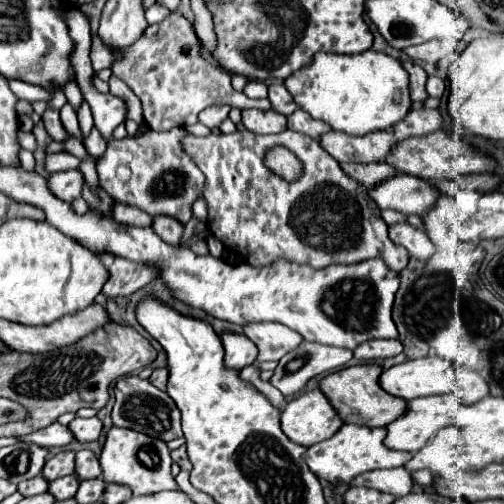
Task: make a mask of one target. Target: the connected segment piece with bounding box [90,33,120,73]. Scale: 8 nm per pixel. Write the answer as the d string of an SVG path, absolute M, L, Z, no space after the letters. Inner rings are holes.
M94 33L92 35L92 51L90 51L90 59L92 59L94 73L98 73L104 67L110 67L116 57L120 57L120 53L112 53L106 45L102 45L100 37Z

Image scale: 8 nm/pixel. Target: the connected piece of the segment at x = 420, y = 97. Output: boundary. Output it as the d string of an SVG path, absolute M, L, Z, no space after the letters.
M412 59L404 61L402 65L404 65L404 69L410 75L410 95L412 95L412 101L416 101L416 103L426 101L428 99L428 93L426 93L426 79L428 79L428 75L426 75L426 71Z

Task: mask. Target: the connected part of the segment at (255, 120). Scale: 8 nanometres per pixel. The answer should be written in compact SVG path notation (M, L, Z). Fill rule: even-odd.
M246 109L242 111L242 123L246 125L248 131L268 135L268 133L282 133L288 129L288 119L286 115L280 115L276 111L262 111L262 109ZM250 113L250 115L246 115Z

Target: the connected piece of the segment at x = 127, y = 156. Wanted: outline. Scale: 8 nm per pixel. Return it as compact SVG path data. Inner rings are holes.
M176 127L162 133L150 129L142 137L124 137L120 141L110 139L106 153L96 163L102 189L112 199L136 205L152 217L170 215L182 223L188 223L192 217L192 203L200 197L204 185L204 173L182 149L182 141L188 135L190 133L184 127ZM120 169L126 169L128 177L120 175Z

